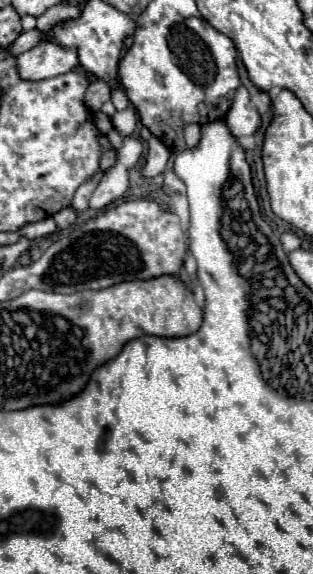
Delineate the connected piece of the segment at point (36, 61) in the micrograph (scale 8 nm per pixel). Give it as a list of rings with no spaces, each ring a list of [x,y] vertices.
[[[50,37],[40,39],[38,45],[18,55],[20,77],[28,81],[50,79],[50,77],[68,73],[76,67],[78,67],[76,49],[64,49],[62,45],[52,43]]]

